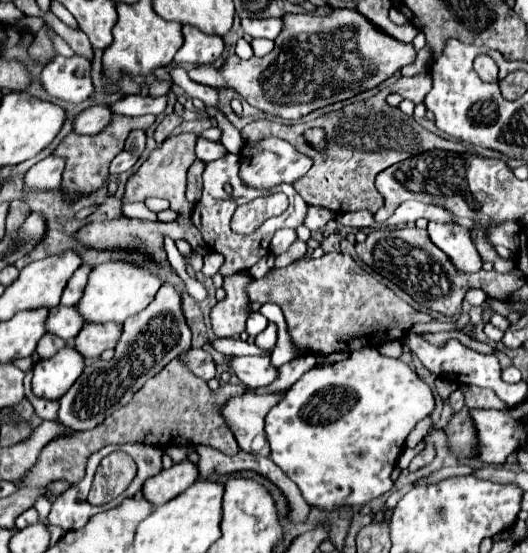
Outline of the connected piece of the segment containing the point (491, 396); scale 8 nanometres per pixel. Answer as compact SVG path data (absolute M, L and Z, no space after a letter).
M462 385L462 393L465 398L465 404L468 408L482 409L508 409L508 405L496 397L494 391L474 385Z

